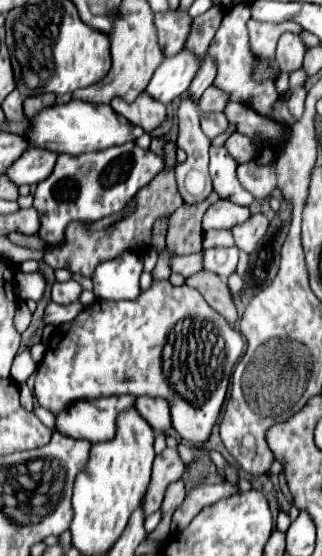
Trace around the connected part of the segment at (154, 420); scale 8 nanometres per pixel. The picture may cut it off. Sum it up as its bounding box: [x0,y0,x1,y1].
[137,398,171,432]

